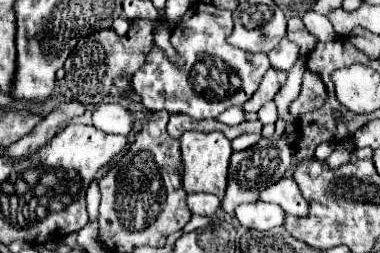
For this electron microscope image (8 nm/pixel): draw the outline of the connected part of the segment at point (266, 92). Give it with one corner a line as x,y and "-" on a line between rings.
268,69
268,73
264,75
258,91
252,95
252,99
248,99
248,103
244,103
244,111
252,111
252,113
258,113
258,109
272,101
274,95
278,93
278,89
284,85
286,81
286,73
284,71
276,71
276,69

